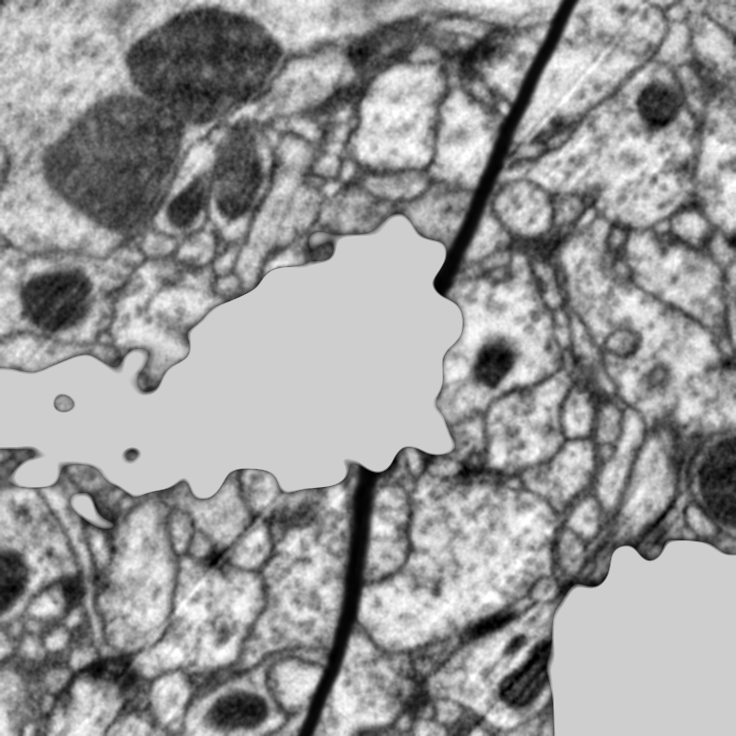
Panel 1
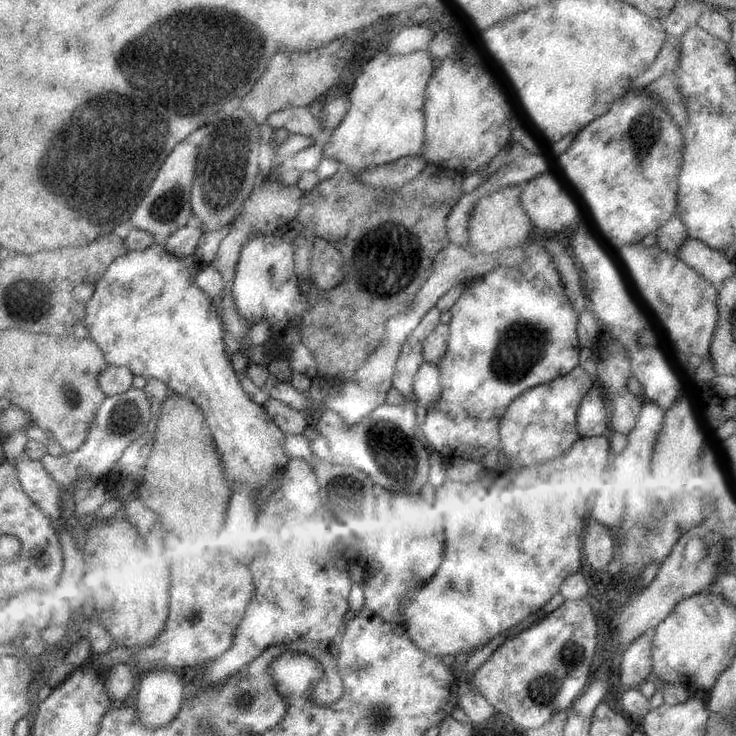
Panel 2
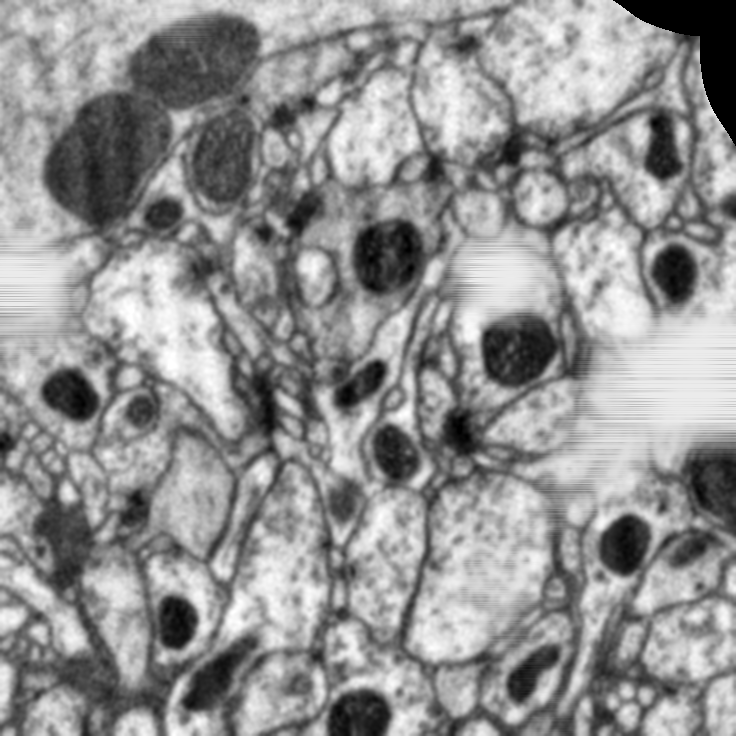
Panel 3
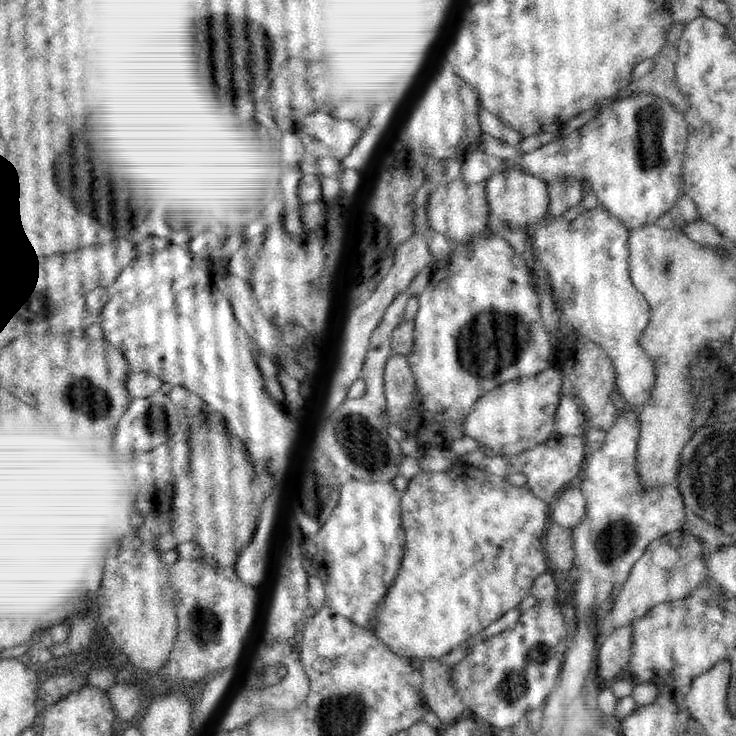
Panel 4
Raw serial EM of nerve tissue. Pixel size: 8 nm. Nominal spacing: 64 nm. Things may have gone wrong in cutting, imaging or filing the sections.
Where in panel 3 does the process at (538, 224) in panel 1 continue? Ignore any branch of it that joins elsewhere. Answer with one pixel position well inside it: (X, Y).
(540, 199)

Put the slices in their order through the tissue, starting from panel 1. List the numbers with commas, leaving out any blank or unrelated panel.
1, 2, 4, 3

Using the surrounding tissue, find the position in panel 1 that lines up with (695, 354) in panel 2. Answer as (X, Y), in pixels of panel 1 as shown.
(714, 336)

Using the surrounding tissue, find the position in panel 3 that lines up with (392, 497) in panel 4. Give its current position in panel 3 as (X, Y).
(420, 506)

